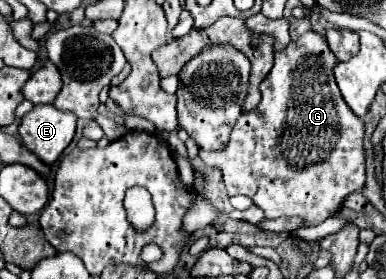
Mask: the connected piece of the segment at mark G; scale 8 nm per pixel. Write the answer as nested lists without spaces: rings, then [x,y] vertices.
[[[309,30],[285,50],[275,54],[275,64],[261,84],[263,100],[251,112],[243,112],[229,136],[229,144],[219,152],[199,152],[199,158],[223,172],[229,196],[245,194],[263,212],[265,218],[301,216],[309,226],[331,218],[347,194],[365,186],[365,124],[345,104],[333,68],[337,56],[329,50],[323,34]]]

